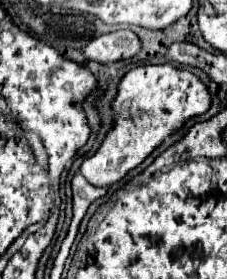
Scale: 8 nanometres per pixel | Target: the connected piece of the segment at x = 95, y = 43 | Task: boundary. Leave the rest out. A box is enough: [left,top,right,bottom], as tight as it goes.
[81,29,141,63]

